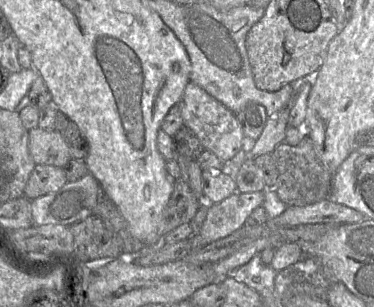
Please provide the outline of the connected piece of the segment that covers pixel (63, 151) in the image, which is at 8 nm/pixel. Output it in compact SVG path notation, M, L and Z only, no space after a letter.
M29 130L29 152L36 165L64 168L72 159L71 144L56 130Z

